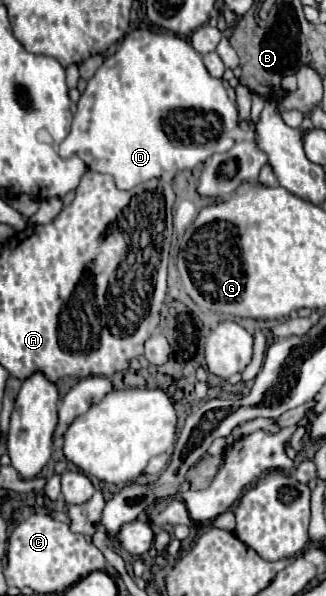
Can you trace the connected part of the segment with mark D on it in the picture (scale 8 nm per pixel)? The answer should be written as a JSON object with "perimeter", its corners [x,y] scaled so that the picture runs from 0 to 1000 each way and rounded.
{"perimeter":[[[402,50],[396,57],[383,57],[383,64],[365,70],[365,81],[353,91],[328,94],[322,104],[304,111],[304,117],[285,124],[285,131],[267,138],[267,148],[248,154],[248,164],[236,171],[236,188],[224,195],[224,215],[218,225],[193,235],[187,242],[187,262],[242,262],[273,285],[304,289],[304,292],[340,292],[353,299],[353,309],[365,319],[402,319],[420,309],[439,309],[463,299],[488,299],[500,289],[561,289],[561,285],[592,285],[604,275],[629,272],[641,262],[666,258],[666,255],[696,255],[715,245],[715,218],[733,205],[727,195],[727,178],[702,168],[696,151],[684,148],[684,138],[672,131],[653,131],[629,107],[617,91],[561,64],[549,64],[531,54],[463,54],[463,50]]]}

